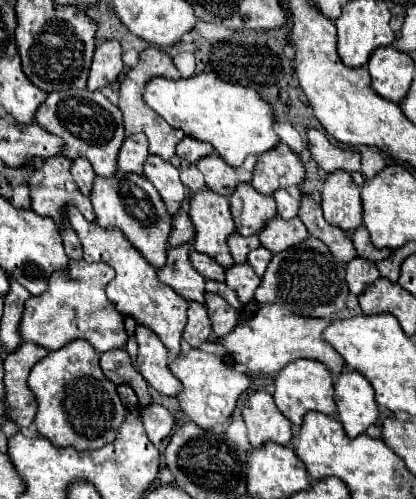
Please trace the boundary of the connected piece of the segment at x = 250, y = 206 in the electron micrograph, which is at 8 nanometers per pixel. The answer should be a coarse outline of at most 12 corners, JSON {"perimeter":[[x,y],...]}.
{"perimeter":[[240,185],[230,197],[236,231],[258,235],[278,215],[276,201]]}

